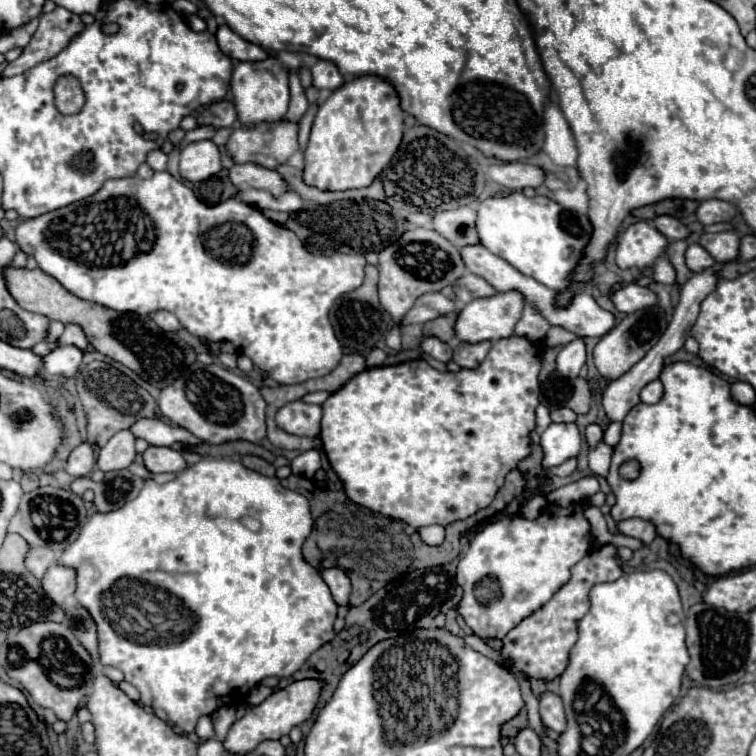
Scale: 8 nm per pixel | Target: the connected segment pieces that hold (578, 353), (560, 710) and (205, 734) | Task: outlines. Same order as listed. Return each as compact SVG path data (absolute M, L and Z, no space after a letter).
M576 338L560 350L556 358L556 370L566 378L576 378L584 362L586 362L586 344L582 338Z
M546 692L540 700L540 716L546 728L562 734L566 730L566 714L564 714L564 706L560 696Z
M208 716L198 720L198 726L196 726L196 734L198 734L202 740L214 738L214 728L212 728L212 722L210 722L210 718L208 718Z

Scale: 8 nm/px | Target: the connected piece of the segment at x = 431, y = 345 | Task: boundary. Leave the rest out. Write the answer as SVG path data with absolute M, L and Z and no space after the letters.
M422 336L422 342L420 342L420 348L430 354L432 358L440 360L440 362L448 362L452 358L452 346L442 342L440 338L434 338L434 336Z

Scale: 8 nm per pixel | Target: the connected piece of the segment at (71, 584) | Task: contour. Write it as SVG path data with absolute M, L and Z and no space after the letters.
M54 564L42 578L42 588L56 604L64 604L64 600L76 590L76 570L70 566Z

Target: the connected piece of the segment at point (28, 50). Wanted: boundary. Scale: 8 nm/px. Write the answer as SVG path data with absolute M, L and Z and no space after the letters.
M56 6L56 10L52 10L50 14L40 16L40 26L32 36L30 44L22 50L20 58L6 64L6 70L2 72L2 76L22 74L58 56L84 28L86 24L78 14L72 14L70 10Z

